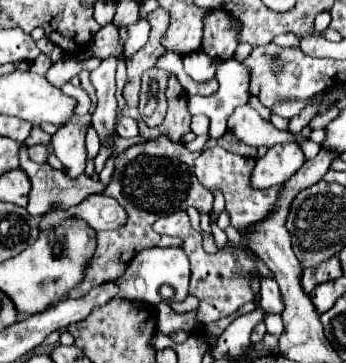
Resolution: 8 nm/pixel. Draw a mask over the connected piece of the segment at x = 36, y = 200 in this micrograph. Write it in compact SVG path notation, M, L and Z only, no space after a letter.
M24 143L19 154L20 168L31 180L27 212L31 216L43 216L53 206L71 208L83 202L87 196L100 193L106 185L99 180L73 180L67 174L51 168L49 164L26 164Z

